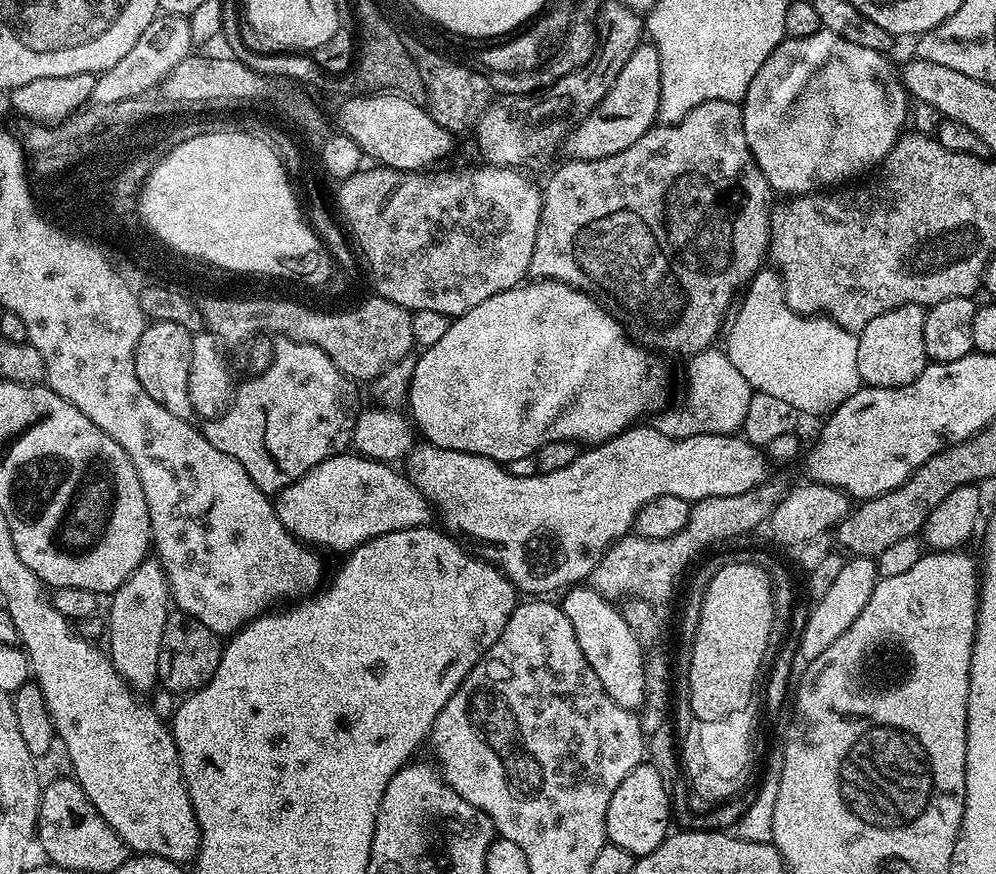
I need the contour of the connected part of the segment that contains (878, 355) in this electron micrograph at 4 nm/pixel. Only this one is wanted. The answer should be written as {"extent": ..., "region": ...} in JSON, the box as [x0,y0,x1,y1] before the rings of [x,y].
{"extent":[858,304,930,387],"region":[[[907,304],[886,310],[886,314],[878,314],[874,322],[866,322],[866,326],[858,333],[858,374],[867,387],[906,386],[914,382],[918,374],[922,374],[930,362],[924,341],[924,314],[925,309],[921,305]]]}

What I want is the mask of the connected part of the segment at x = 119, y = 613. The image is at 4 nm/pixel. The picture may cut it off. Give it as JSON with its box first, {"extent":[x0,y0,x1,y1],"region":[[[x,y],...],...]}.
{"extent":[106,558,170,694],"region":[[[145,558],[122,582],[122,586],[111,593],[112,605],[106,611],[106,651],[118,674],[137,693],[144,694],[147,688],[157,687],[158,650],[162,650],[162,630],[166,630],[166,618],[170,611],[168,579],[160,561]]]}

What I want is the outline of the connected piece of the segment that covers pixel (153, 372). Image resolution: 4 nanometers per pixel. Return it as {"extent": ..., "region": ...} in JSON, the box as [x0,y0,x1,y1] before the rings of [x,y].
{"extent":[135,322,194,421],"region":[[[176,322],[149,323],[135,346],[135,374],[146,394],[175,417],[189,421],[194,414],[189,400],[189,370],[193,333]]]}

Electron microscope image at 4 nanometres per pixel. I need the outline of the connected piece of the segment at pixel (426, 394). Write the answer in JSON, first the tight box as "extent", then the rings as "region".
{"extent":[406,279,668,466],"region":[[[533,279],[531,282],[525,282],[520,285],[519,288],[511,288],[506,290],[502,294],[494,294],[494,298],[486,298],[486,302],[482,302],[478,306],[474,306],[468,312],[463,312],[460,316],[455,317],[449,323],[446,334],[438,342],[434,342],[434,346],[423,349],[419,353],[420,357],[415,357],[412,380],[409,382],[408,395],[406,401],[406,408],[409,408],[412,411],[410,413],[411,423],[414,425],[415,431],[423,437],[427,443],[438,446],[439,448],[445,448],[446,450],[458,450],[459,452],[469,452],[470,454],[478,454],[479,456],[485,456],[491,460],[498,460],[501,464],[508,466],[511,465],[511,460],[524,460],[527,458],[535,457],[537,449],[540,449],[542,446],[546,446],[547,443],[550,443],[552,440],[570,440],[579,442],[584,446],[599,446],[604,443],[605,440],[614,438],[618,433],[624,432],[627,428],[633,427],[637,423],[636,420],[639,416],[644,416],[647,412],[652,412],[660,403],[664,400],[664,387],[668,384],[668,372],[664,369],[664,364],[659,360],[661,357],[659,355],[653,354],[649,349],[639,345],[631,336],[628,335],[623,324],[600,303],[599,299],[594,296],[588,295],[587,292],[580,292],[574,286],[569,284],[563,284],[557,280],[537,280]]]}

